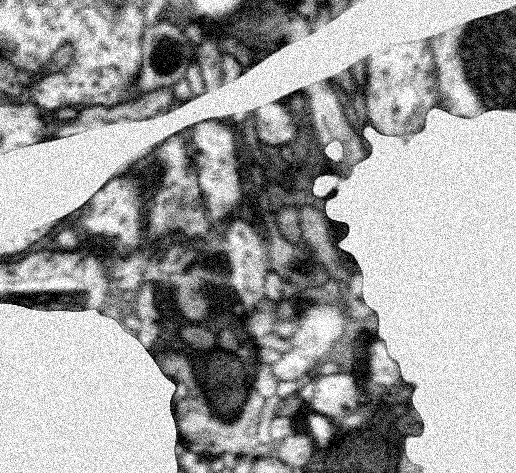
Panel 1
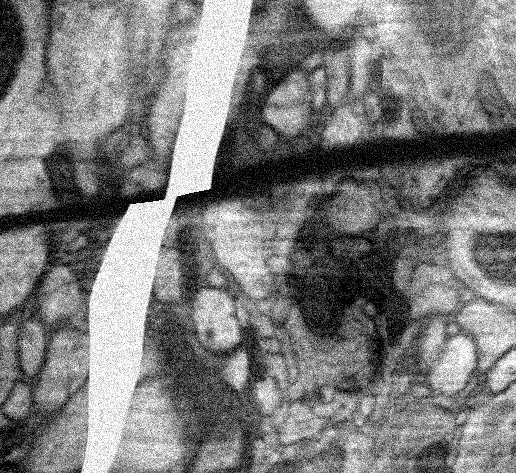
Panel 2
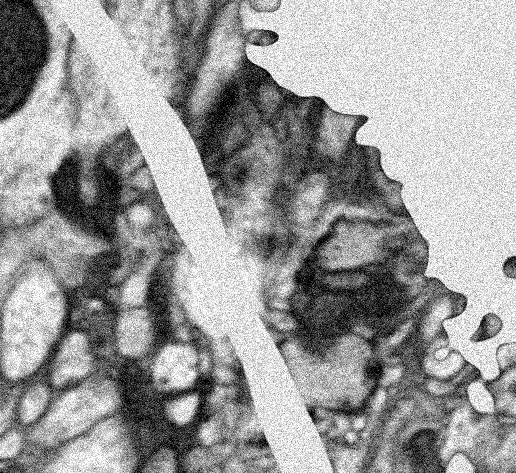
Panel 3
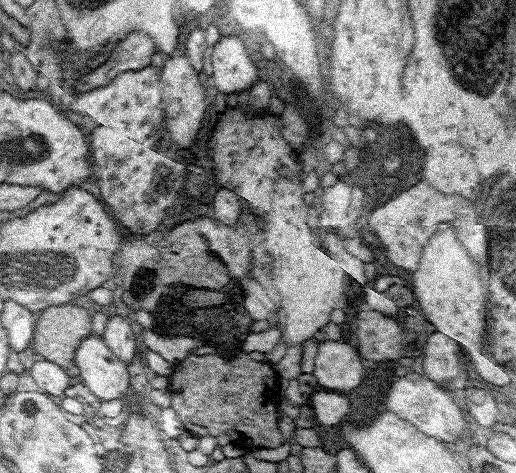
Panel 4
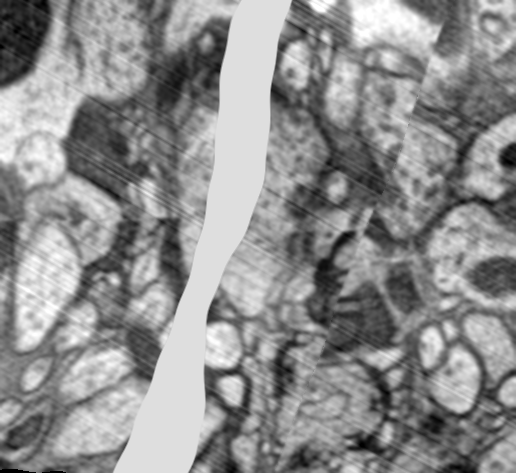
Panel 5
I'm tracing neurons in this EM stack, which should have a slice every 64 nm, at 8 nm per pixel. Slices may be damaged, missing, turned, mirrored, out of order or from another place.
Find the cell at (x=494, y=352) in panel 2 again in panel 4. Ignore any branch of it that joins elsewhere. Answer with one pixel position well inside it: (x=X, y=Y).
(x=58, y=335)

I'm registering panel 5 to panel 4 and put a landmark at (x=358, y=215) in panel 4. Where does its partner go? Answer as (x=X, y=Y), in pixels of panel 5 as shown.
(x=132, y=208)

